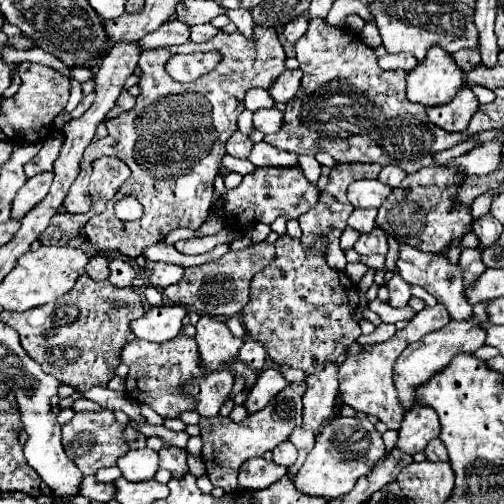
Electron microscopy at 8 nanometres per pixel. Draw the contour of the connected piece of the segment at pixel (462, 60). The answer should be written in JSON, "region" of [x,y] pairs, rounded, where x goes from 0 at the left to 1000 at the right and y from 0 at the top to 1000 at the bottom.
{"region":[[[921,97],[921,101],[909,101],[905,109],[897,109],[897,117],[925,145],[944,125],[952,125],[952,105],[948,105],[948,97]]]}

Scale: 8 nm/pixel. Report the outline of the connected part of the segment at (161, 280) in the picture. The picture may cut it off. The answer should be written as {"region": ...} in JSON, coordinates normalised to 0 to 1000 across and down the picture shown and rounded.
{"region":[[[290,518],[286,546],[310,573],[325,573],[337,562],[349,562],[361,554],[365,534],[357,526],[333,526],[333,522],[313,522],[313,518]]]}

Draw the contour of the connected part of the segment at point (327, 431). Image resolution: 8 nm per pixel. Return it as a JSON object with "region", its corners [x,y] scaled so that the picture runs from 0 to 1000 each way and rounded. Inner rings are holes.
{"region":[[[667,827],[627,863],[627,883],[615,895],[599,931],[587,938],[583,962],[603,982],[667,990],[675,982],[694,978],[706,954],[718,942],[726,942],[738,931],[738,923],[762,903],[766,891],[758,863],[730,831],[710,835],[702,827]]]}

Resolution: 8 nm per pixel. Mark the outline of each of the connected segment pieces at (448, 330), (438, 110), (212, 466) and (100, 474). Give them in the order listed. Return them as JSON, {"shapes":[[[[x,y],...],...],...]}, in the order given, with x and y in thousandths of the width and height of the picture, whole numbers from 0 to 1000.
{"shapes":[[[[948,601],[940,605],[940,633],[933,637],[893,637],[889,645],[881,645],[869,657],[857,657],[849,665],[841,665],[833,677],[810,685],[798,704],[790,708],[782,736],[778,736],[778,752],[782,752],[782,768],[790,776],[790,796],[802,808],[802,815],[810,815],[821,796],[825,796],[825,772],[841,760],[849,760],[849,752],[857,752],[865,740],[873,740],[901,704],[913,700],[940,700],[944,692],[952,692],[960,685],[960,653],[952,653],[952,637],[964,637],[964,601]]],[[[917,173],[909,181],[909,188],[897,196],[897,204],[853,212],[845,224],[849,224],[849,236],[865,252],[885,256],[889,264],[913,264],[929,252],[929,240],[944,224],[948,208],[952,204],[948,204],[944,188],[937,185],[937,177]]],[[[607,756],[575,760],[528,804],[528,812],[492,823],[476,839],[464,839],[452,827],[437,827],[437,823],[397,831],[397,855],[401,855],[401,875],[405,875],[401,915],[413,927],[413,950],[421,954],[425,966],[440,966],[448,978],[468,974],[472,931],[484,915],[500,907],[520,907],[528,895],[540,895],[548,883],[571,875],[575,859],[599,839],[603,772],[607,772]]],[[[224,925],[224,927],[194,933],[188,946],[194,956],[222,958],[240,942],[242,938],[238,931],[232,925]]]]}

